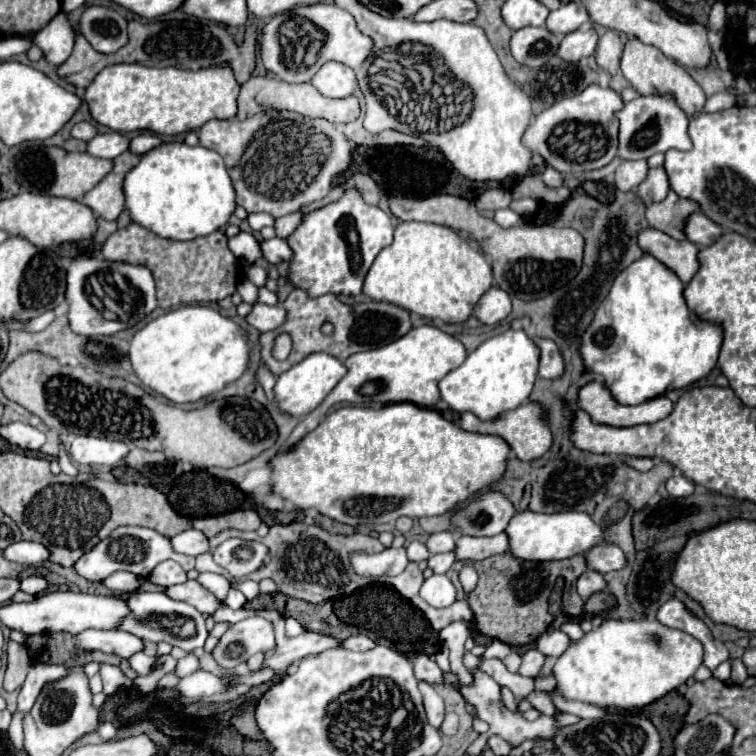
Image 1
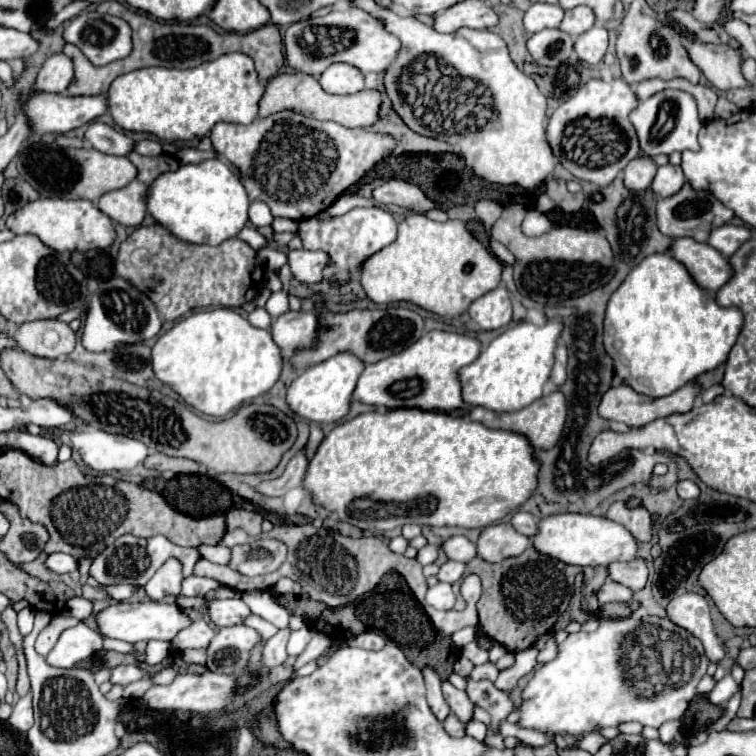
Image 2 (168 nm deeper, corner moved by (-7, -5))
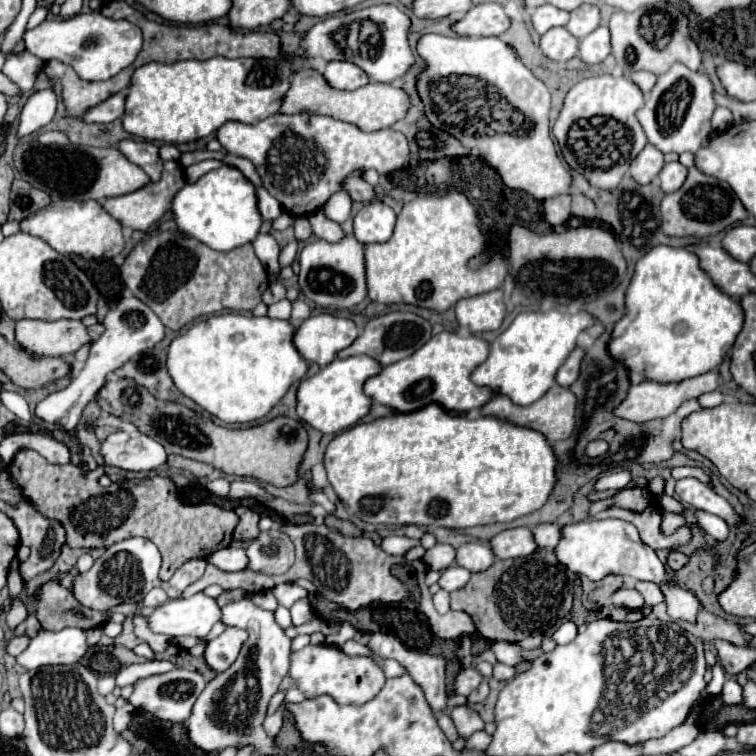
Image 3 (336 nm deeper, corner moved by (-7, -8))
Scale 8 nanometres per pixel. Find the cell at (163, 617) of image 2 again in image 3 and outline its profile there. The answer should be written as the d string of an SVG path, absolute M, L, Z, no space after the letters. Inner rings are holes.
M198 592L190 598L168 600L158 606L148 624L152 632L168 636L206 636L210 628L222 620L222 610L214 598Z

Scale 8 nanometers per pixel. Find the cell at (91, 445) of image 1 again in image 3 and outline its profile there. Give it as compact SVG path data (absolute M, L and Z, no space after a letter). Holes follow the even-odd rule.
M123 422L116 434L102 442L102 458L122 470L152 472L166 464L166 450L132 423Z

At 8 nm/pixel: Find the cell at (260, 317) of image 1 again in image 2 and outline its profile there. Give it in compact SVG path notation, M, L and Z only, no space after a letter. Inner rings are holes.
M286 311L272 319L272 339L284 351L310 347L316 341L318 317L306 311Z

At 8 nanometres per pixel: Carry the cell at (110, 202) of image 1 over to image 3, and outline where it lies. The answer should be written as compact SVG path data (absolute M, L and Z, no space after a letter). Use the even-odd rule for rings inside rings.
M164 162L164 170L162 170L162 178L160 182L152 182L136 192L124 194L124 196L116 196L116 198L108 198L104 202L104 208L110 216L114 216L122 226L128 226L132 230L142 230L146 232L154 222L158 222L170 208L172 208L172 198L176 196L176 192L184 186L184 170L178 162Z

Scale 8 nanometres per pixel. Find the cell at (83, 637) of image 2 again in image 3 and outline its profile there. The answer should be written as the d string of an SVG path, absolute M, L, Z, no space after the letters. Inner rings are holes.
M64 628L60 632L40 630L28 648L16 656L16 662L26 670L36 670L48 664L74 664L88 650L86 634L80 628Z

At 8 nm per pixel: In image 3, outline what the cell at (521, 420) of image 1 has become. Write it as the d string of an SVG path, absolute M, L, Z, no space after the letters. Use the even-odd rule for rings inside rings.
M554 384L540 400L536 400L534 404L530 406L518 406L514 404L508 396L496 396L492 398L482 410L480 414L488 414L488 416L498 416L502 420L508 420L508 422L514 422L518 426L528 426L528 428L534 428L538 432L542 432L550 442L558 442L558 440L564 440L564 438L570 438L574 426L576 426L576 396L572 390L564 388L564 386L558 386Z

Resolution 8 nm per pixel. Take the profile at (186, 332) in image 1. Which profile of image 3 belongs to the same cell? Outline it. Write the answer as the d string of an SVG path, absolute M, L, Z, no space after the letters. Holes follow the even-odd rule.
M238 312L214 314L198 324L190 326L182 336L174 338L168 348L168 372L176 388L192 398L206 412L214 414L226 424L246 424L264 418L288 392L288 388L300 382L308 370L308 362L296 350L292 336L296 328L290 320L274 320L268 316L246 316Z

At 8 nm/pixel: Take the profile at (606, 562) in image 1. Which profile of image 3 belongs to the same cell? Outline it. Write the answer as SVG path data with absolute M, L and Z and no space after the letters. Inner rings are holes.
M638 582L638 584L636 584L636 590L644 596L646 606L654 606L654 604L664 602L664 596L662 596L662 592L660 592L660 588L658 588L656 584L650 584L650 582Z

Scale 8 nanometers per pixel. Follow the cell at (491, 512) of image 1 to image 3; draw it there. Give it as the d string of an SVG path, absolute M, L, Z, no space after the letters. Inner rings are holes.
M538 524L532 532L534 532L534 538L536 538L536 544L540 548L546 548L546 550L554 550L562 538L562 528L556 526L556 524Z

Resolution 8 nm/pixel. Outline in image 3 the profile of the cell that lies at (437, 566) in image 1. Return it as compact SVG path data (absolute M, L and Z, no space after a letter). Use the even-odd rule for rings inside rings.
M450 566L442 572L438 584L440 588L444 588L446 592L454 592L454 590L460 590L468 584L470 580L470 572L466 572L466 568L460 568L460 566Z

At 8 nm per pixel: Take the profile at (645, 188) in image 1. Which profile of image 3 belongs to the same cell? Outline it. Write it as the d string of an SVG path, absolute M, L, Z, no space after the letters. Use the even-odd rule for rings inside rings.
M668 162L660 172L660 186L664 192L676 192L688 176L688 168L680 162Z

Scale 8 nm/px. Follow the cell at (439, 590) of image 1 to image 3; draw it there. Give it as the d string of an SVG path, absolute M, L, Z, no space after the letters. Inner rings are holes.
M438 590L434 594L434 608L438 614L446 614L450 610L450 594L446 590Z

